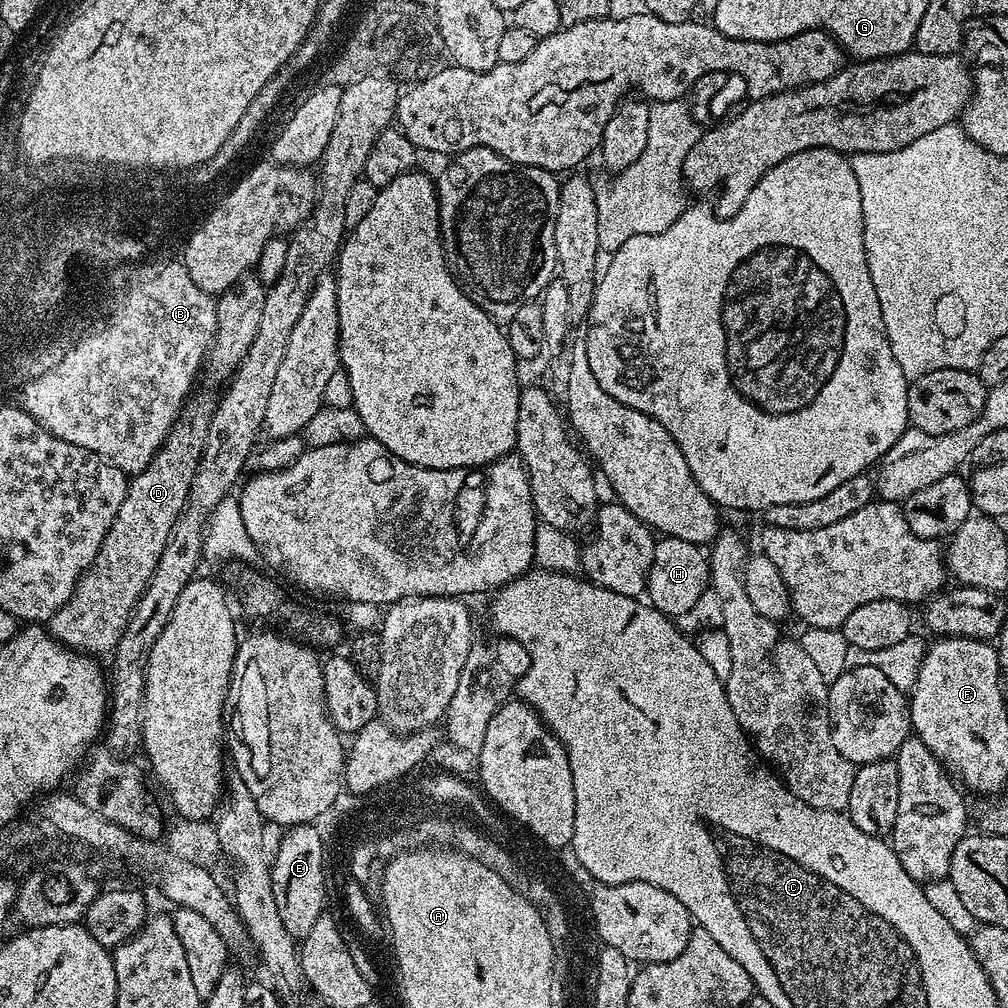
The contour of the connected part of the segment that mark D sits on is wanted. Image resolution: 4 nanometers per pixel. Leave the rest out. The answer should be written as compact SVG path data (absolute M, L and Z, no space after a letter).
M199 390L193 391L186 401L186 407L183 409L182 415L177 419L176 423L172 425L172 429L168 431L168 436L164 439L163 446L156 451L154 458L146 466L146 470L135 473L135 475L129 479L126 498L122 498L122 506L118 506L118 514L114 514L114 522L110 526L110 530L106 534L106 538L102 542L102 546L98 550L98 554L94 558L94 562L88 569L86 569L86 571L84 571L84 575L81 576L79 582L77 582L74 594L70 594L68 601L66 601L64 605L62 605L61 608L59 608L58 611L56 611L55 614L46 621L48 631L52 633L53 638L55 638L55 640L60 644L64 644L66 647L72 648L75 652L79 652L81 654L97 654L96 652L105 652L105 654L108 654L115 649L117 642L122 638L122 634L130 622L132 611L136 609L136 604L142 598L142 594L146 590L146 586L154 574L154 566L158 566L158 558L162 558L162 550L166 550L166 542L170 538L170 534L174 530L174 526L178 522L178 518L184 513L184 508L188 504L188 495L192 489L194 474L198 470L200 459L204 453L204 443L208 437L208 427L212 421L212 415L216 412L217 403L217 393L199 392Z

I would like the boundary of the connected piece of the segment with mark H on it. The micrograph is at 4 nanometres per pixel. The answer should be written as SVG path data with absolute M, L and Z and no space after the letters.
M664 536L654 546L654 562L648 571L647 603L669 618L677 618L693 609L702 594L710 588L709 553L694 542Z

